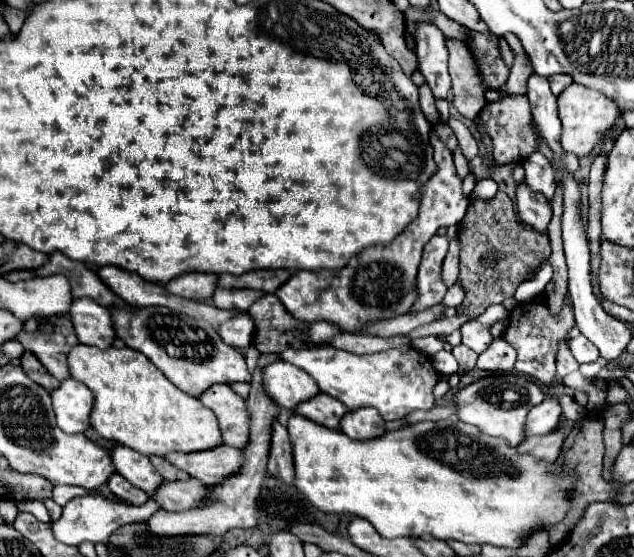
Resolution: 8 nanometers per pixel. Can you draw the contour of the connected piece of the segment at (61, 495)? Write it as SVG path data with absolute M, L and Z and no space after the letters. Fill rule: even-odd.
M61 485L61 487L55 487L53 489L53 499L61 507L67 501L71 501L73 497L81 497L81 495L87 495L87 489L83 489L83 487L67 487L67 485Z

